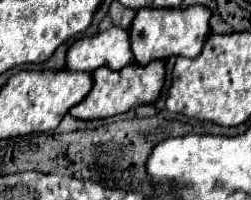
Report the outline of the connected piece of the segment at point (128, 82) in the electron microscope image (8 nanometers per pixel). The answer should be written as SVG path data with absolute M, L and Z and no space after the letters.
M155 60L153 64L147 64L147 66L131 62L117 72L109 68L97 68L93 72L93 80L95 80L93 90L85 96L85 100L69 110L69 114L73 114L75 118L81 118L81 120L109 118L109 116L123 114L131 108L137 108L141 104L153 104L155 100L159 100L159 94L165 84L165 64L161 60Z

